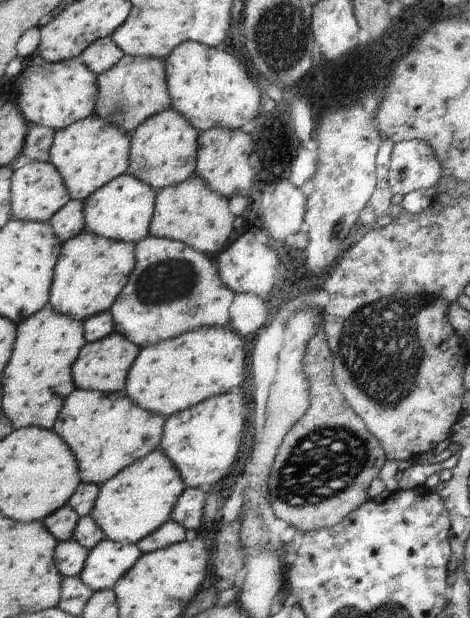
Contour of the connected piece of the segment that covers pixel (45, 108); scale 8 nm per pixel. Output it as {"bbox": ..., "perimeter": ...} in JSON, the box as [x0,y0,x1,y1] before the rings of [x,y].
{"bbox":[18,60,98,131],"perimeter":[[[82,60],[66,61],[33,66],[26,63],[18,75],[18,105],[32,124],[44,125],[62,131],[70,125],[96,113],[98,99],[97,75]]]}

